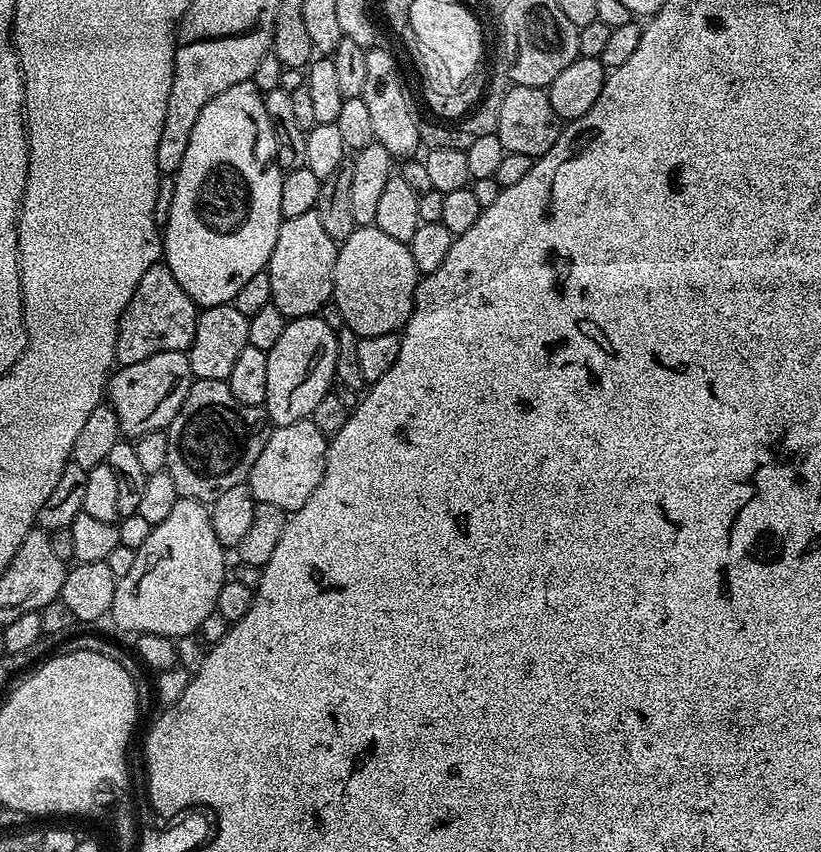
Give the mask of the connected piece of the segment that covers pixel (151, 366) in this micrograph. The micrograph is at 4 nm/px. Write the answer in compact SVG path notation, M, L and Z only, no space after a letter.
M163 352L154 354L142 362L134 362L117 367L109 375L106 389L106 400L117 416L117 426L125 437L135 438L151 432L162 432L167 429L168 423L178 414L186 394L190 390L194 377L190 370L190 362L183 352Z

